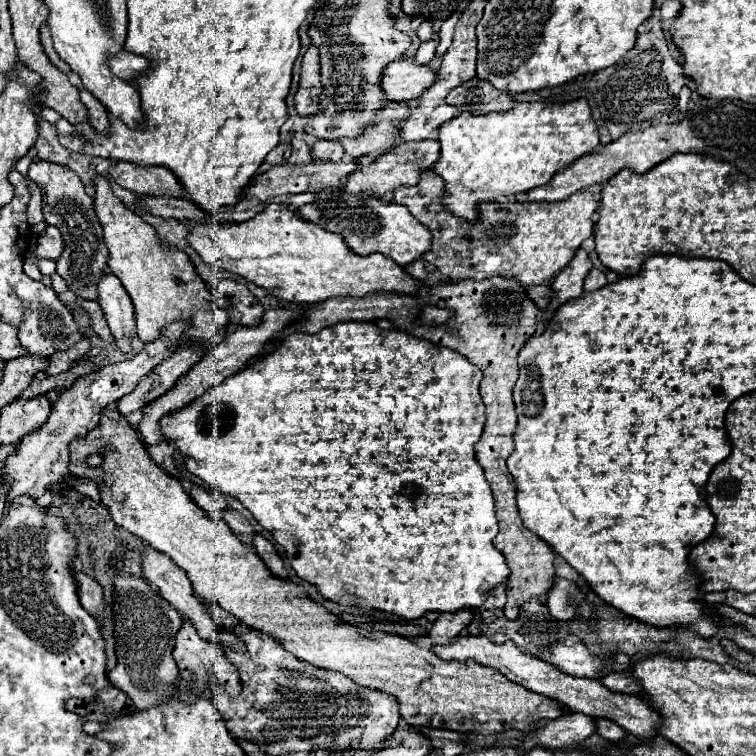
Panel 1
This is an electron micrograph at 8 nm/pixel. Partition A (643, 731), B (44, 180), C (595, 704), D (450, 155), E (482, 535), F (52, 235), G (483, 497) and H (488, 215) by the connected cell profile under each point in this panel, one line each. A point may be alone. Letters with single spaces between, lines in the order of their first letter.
A C
B
D
E G
F
H

